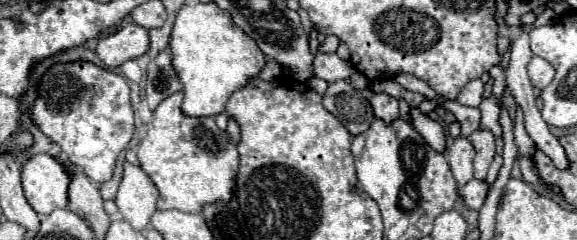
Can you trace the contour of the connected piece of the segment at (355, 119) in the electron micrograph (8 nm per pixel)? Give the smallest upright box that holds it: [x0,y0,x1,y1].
[322,80,374,134]

